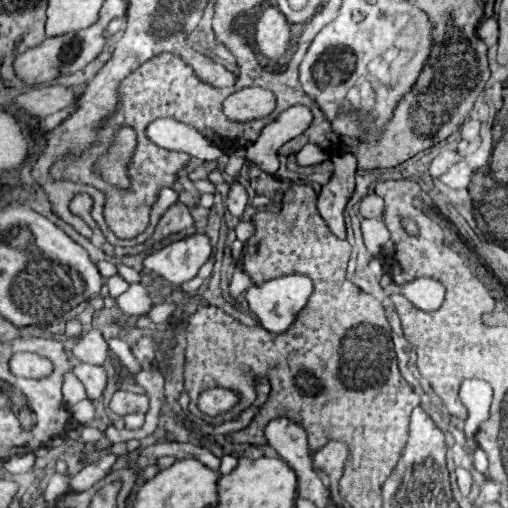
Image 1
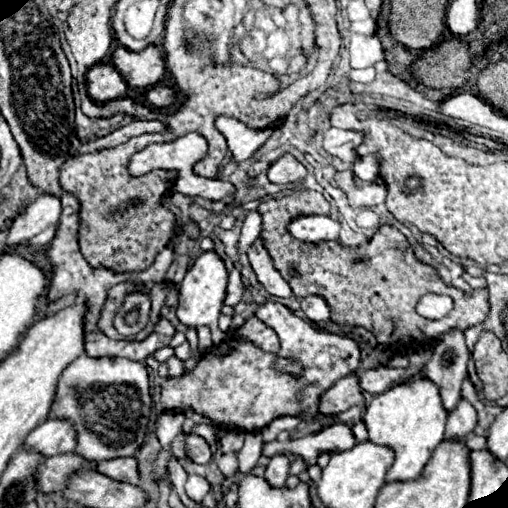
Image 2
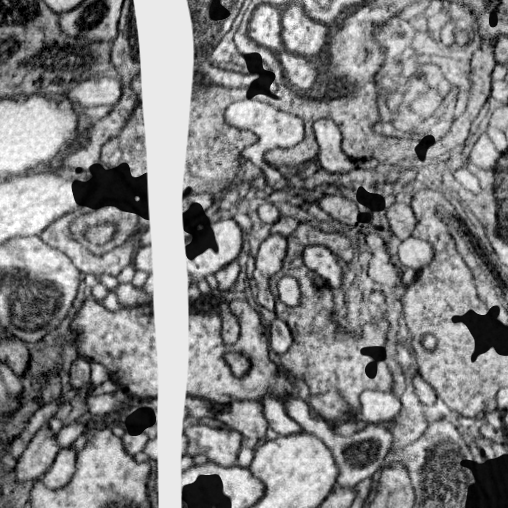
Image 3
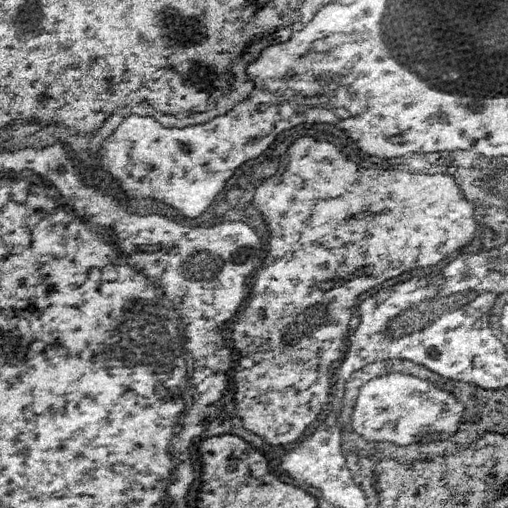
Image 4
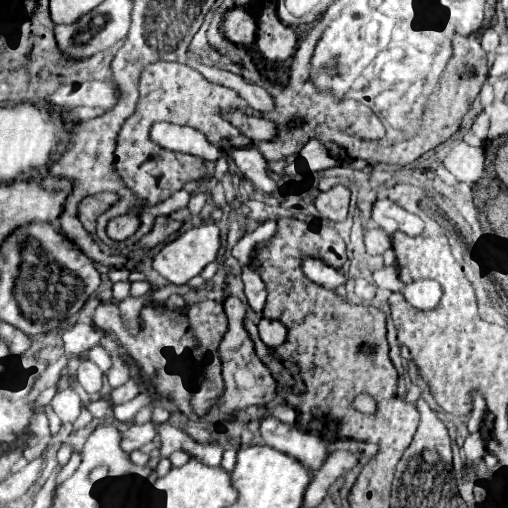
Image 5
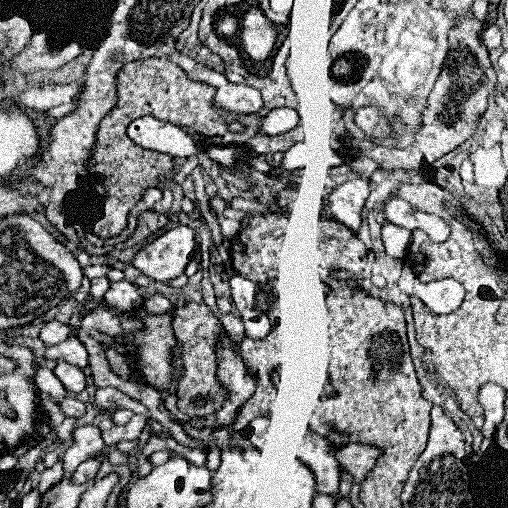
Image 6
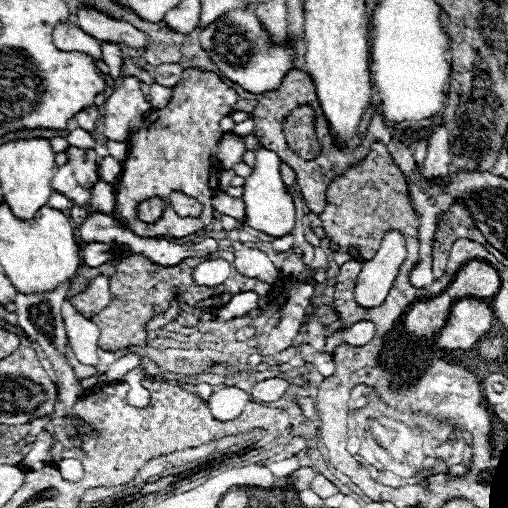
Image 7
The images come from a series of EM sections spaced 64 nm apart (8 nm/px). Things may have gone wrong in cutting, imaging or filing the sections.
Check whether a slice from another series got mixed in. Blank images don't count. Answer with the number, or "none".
4

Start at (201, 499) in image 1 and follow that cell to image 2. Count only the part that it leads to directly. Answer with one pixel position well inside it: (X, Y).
(353, 480)

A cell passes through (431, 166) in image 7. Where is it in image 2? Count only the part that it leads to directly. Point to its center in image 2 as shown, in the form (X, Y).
(40, 214)

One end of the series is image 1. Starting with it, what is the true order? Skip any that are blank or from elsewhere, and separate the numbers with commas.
1, 6, 5, 2, 3, 7

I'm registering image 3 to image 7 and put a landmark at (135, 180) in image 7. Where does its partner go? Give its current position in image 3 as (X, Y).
(215, 383)

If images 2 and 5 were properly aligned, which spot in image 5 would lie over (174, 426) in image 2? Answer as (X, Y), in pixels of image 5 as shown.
(86, 342)

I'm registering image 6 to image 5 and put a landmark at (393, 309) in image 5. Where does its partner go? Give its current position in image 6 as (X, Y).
(412, 311)

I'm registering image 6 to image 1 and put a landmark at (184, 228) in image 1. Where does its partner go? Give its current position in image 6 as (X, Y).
(163, 226)

